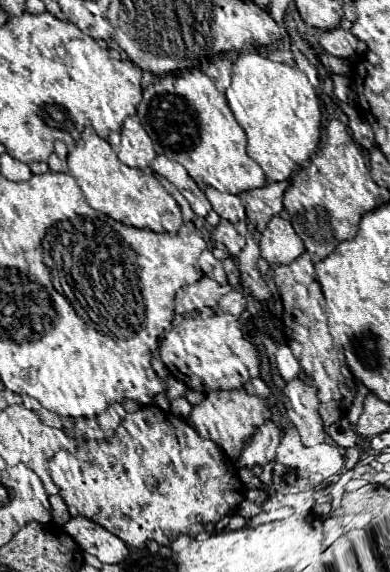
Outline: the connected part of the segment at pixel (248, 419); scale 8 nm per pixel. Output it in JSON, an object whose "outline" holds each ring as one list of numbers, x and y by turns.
{"outline":[[233,389,233,391,213,391,209,393,199,405,191,411,191,423,193,427,215,441,231,461,237,461,241,447,251,439,251,435,261,427,265,421,271,419,269,403,263,397,249,395,245,389]]}

